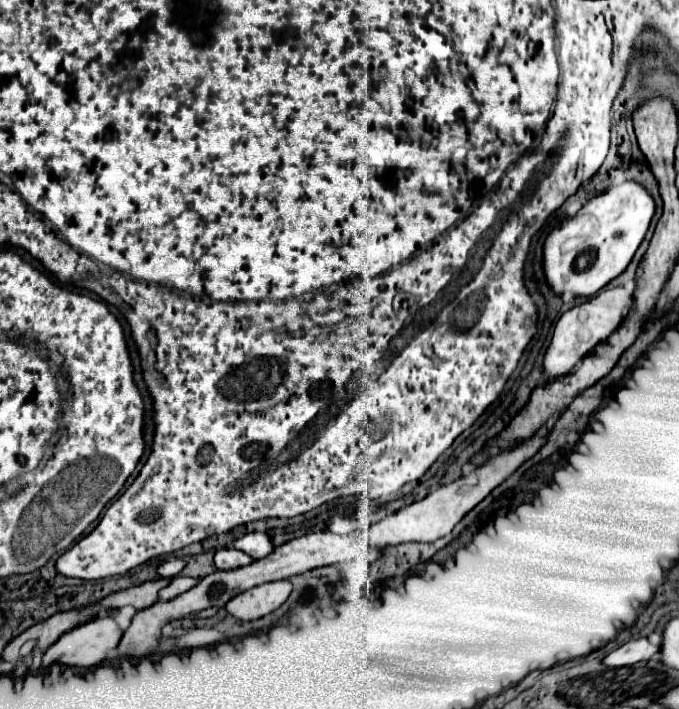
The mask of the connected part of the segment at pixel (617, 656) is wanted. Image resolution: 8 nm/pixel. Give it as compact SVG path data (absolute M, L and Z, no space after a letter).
M647 637L623 643L613 653L609 653L603 659L603 663L607 667L625 667L625 665L633 665L639 661L649 661L655 653L659 653L659 643L661 641L649 641Z

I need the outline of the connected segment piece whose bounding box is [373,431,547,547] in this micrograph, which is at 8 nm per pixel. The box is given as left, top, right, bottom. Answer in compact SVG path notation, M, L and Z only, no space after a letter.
M541 431L541 435L535 435L535 437L519 443L515 449L503 451L501 455L489 457L483 465L479 465L477 469L465 473L457 481L453 481L449 485L443 485L441 489L437 489L435 493L427 495L421 501L415 501L411 505L405 505L403 509L399 509L397 513L381 519L379 523L373 523L373 545L375 547L387 547L387 545L399 545L399 543L407 543L407 541L427 541L429 543L429 541L435 541L439 537L445 537L465 517L465 513L469 513L477 503L481 503L525 459L529 459L531 455L535 455L539 451L539 447L545 441L543 439L545 433L547 431Z

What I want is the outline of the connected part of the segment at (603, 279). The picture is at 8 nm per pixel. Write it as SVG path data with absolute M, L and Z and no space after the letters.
M625 181L585 203L573 217L553 229L543 247L543 267L553 291L591 297L621 275L641 245L655 215L655 199L637 181Z

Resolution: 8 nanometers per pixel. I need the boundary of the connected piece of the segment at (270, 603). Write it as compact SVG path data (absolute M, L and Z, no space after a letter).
M271 581L263 583L259 587L253 587L251 591L243 591L235 595L227 605L227 613L243 619L243 621L253 621L261 619L263 615L269 615L271 611L279 609L285 599L291 593L291 581Z

